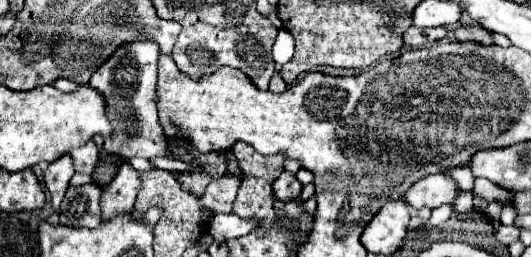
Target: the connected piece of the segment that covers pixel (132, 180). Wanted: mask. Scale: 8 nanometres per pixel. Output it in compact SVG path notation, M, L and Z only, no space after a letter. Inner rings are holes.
M123 162L115 180L103 188L103 198L101 198L103 220L109 220L111 216L133 210L139 188L141 188L139 172L129 162Z

